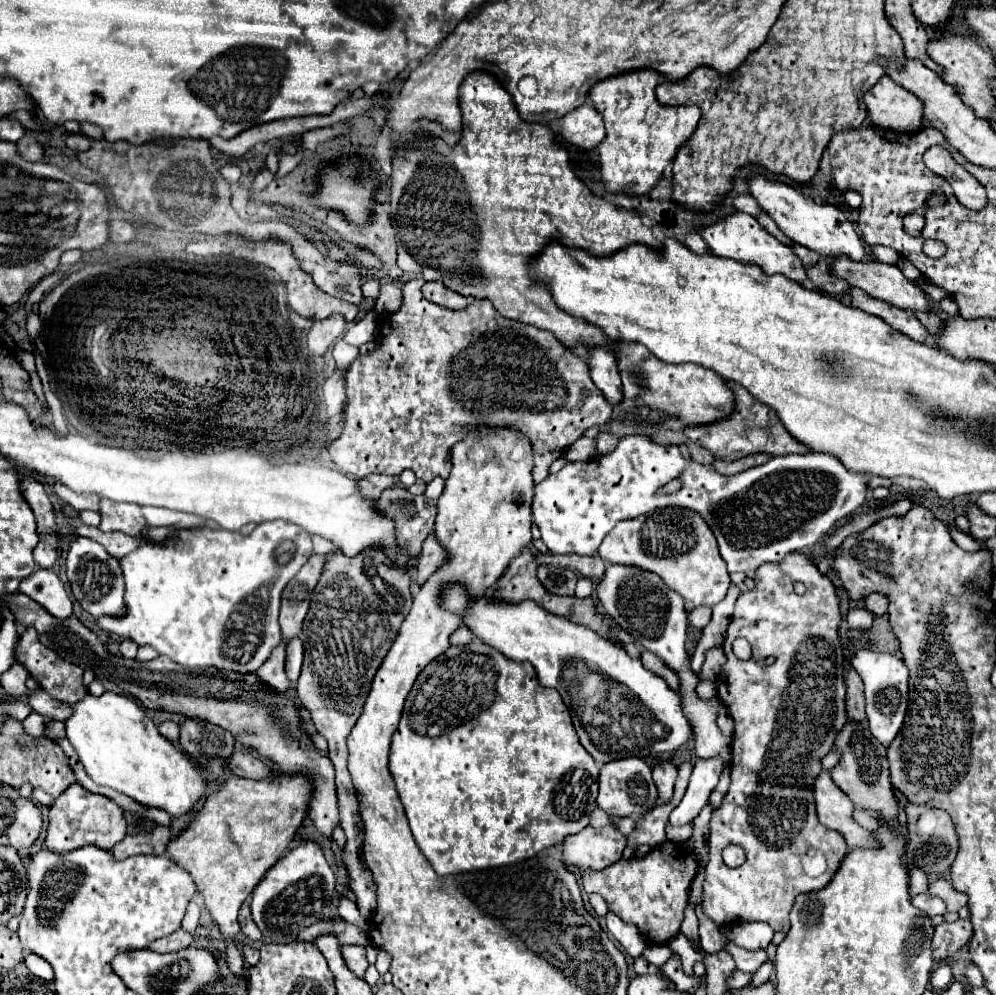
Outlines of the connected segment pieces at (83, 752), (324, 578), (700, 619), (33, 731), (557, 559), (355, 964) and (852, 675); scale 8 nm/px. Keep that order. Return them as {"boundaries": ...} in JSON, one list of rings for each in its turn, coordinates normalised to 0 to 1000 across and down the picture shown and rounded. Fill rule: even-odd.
{"boundaries":[[[[105,694],[101,701],[93,701],[87,696],[83,705],[75,707],[71,711],[73,711],[73,719],[65,725],[67,743],[79,757],[79,763],[81,763],[87,779],[95,787],[113,791],[119,797],[142,807],[144,811],[164,813],[172,821],[188,819],[196,811],[196,807],[206,799],[208,783],[204,781],[204,777],[192,767],[192,763],[184,755],[180,755],[172,745],[168,745],[158,735],[158,729],[146,719],[146,715],[134,703],[130,703],[121,696],[113,696],[113,694]]],[[[368,552],[354,562],[338,554],[330,558],[328,570],[314,594],[302,636],[306,662],[298,684],[298,698],[306,713],[312,715],[318,735],[330,747],[330,763],[338,777],[336,791],[340,801],[340,829],[348,843],[342,865],[350,877],[350,893],[356,897],[356,908],[366,924],[374,920],[379,899],[372,875],[366,871],[364,863],[364,827],[352,779],[348,775],[348,739],[364,715],[379,672],[391,656],[405,622],[413,614],[415,602],[411,586],[411,578],[399,574],[399,570],[383,558],[383,552]]],[[[698,610],[692,616],[692,626],[700,632],[706,632],[714,624],[714,610]]],[[[31,717],[25,725],[23,725],[25,737],[31,741],[41,741],[43,739],[43,719],[39,717]]],[[[537,556],[537,562],[539,566],[549,566],[549,568],[563,568],[563,570],[569,570],[569,572],[575,572],[579,574],[581,578],[585,580],[591,580],[591,582],[603,582],[605,576],[607,576],[607,566],[605,562],[595,556],[595,558],[577,558],[577,556],[571,556],[571,558],[555,558],[555,556]]],[[[344,950],[342,952],[342,960],[348,968],[348,972],[358,980],[358,982],[364,982],[370,968],[366,964],[366,952],[360,952],[360,950]]],[[[850,668],[848,674],[848,686],[850,686],[850,717],[856,725],[868,725],[868,698],[866,698],[866,686],[860,674],[854,674]]]]}

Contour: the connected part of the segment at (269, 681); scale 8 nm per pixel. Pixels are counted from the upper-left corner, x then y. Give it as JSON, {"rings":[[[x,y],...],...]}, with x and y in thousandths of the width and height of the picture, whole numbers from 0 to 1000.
{"rings":[[[282,646],[270,660],[270,664],[266,664],[262,668],[262,672],[258,674],[258,682],[270,690],[272,694],[278,694],[278,696],[284,696],[290,692],[290,682],[286,678],[286,646]]]}

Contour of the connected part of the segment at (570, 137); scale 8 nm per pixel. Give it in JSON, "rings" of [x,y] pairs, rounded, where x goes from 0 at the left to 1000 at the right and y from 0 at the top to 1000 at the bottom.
{"rings":[[[587,104],[565,118],[563,136],[573,146],[579,146],[583,150],[595,150],[607,138],[605,118],[591,104]]]}

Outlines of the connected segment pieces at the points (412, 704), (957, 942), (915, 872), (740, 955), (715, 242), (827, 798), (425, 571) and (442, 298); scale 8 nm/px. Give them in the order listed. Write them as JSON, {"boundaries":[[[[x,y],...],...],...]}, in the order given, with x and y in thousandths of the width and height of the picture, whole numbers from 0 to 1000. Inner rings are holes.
{"boundaries":[[[[475,642],[471,648],[463,650],[451,650],[447,658],[441,658],[435,666],[431,666],[417,682],[415,692],[409,698],[405,719],[401,725],[399,735],[393,743],[393,759],[391,759],[391,775],[395,779],[397,791],[401,795],[401,803],[407,811],[415,841],[429,861],[429,865],[435,869],[439,879],[455,879],[455,877],[467,877],[467,875],[479,875],[489,871],[505,871],[513,867],[521,867],[527,863],[533,863],[535,859],[543,857],[545,853],[563,847],[569,839],[577,839],[583,833],[591,829],[591,819],[597,813],[597,801],[599,801],[599,779],[601,771],[591,763],[591,757],[583,751],[577,731],[573,727],[571,713],[567,711],[563,698],[559,692],[547,692],[539,684],[539,676],[533,666],[525,664],[513,664],[499,652],[487,648],[481,642]]],[[[961,924],[959,928],[945,928],[937,940],[937,964],[945,966],[963,956],[977,942],[977,930],[973,924]]],[[[913,871],[913,897],[915,897],[915,902],[921,897],[929,897],[931,889],[933,889],[931,879],[921,871]]],[[[732,946],[732,952],[728,952],[728,954],[734,958],[736,966],[740,968],[740,974],[746,976],[746,978],[760,976],[764,972],[764,968],[768,968],[768,964],[770,964],[768,954],[764,954],[764,956],[748,956],[746,952],[740,952],[734,946]]],[[[738,212],[736,216],[730,218],[730,222],[722,222],[714,228],[708,228],[702,232],[704,238],[708,240],[708,244],[712,246],[714,254],[720,258],[728,258],[728,260],[736,260],[736,262],[744,262],[744,264],[754,264],[764,268],[764,272],[768,276],[788,276],[790,280],[798,282],[798,284],[808,284],[810,282],[810,274],[806,264],[802,262],[802,258],[794,252],[794,248],[786,246],[784,242],[780,242],[776,236],[772,236],[758,218]]],[[[826,775],[818,785],[818,805],[822,825],[830,833],[842,835],[848,841],[852,855],[866,851],[885,851],[877,835],[868,835],[856,825],[856,807],[844,793],[838,791],[830,775]]],[[[431,538],[425,546],[421,564],[419,564],[419,582],[415,584],[415,592],[423,590],[441,570],[445,570],[451,564],[451,556],[447,554],[447,550],[443,550],[443,546],[437,542],[437,538]]],[[[431,282],[431,284],[427,284],[425,286],[425,296],[431,303],[435,303],[435,305],[439,305],[443,309],[449,309],[449,311],[465,311],[469,307],[467,298],[463,298],[457,292],[449,290],[443,282]]]]}

